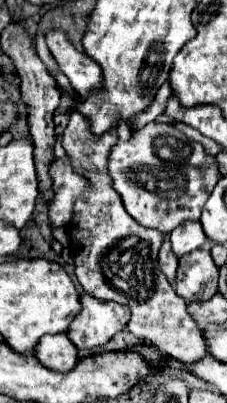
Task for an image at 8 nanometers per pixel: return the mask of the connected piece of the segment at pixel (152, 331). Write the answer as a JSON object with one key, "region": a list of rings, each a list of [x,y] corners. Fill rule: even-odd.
{"region":[[[70,114],[62,146],[70,156],[74,170],[86,176],[90,182],[90,190],[76,200],[70,222],[76,278],[88,294],[100,300],[114,300],[130,306],[132,318],[128,322],[128,330],[142,342],[160,346],[164,354],[182,364],[198,362],[204,358],[204,354],[208,354],[202,332],[188,314],[188,304],[178,298],[158,264],[158,250],[164,242],[164,236],[158,230],[140,226],[132,216],[128,216],[120,196],[110,184],[106,160],[110,148],[116,142],[118,130],[110,130],[108,134],[100,134],[100,138],[96,138],[96,134],[88,134],[88,122],[84,122],[82,114]]]}

